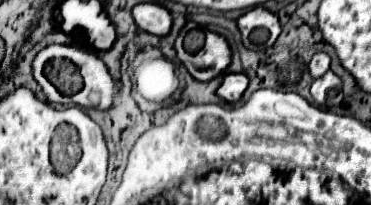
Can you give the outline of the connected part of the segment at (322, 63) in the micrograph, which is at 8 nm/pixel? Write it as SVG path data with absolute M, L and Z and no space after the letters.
M316 53L308 67L310 67L310 73L314 79L322 77L330 69L330 55L328 53Z

